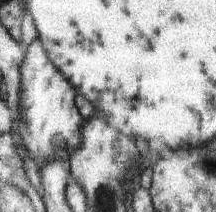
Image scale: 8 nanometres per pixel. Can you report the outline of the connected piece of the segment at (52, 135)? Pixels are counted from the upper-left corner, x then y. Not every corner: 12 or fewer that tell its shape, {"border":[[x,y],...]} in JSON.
{"border":[[36,40],[23,62],[19,148],[41,173],[83,148],[77,88]]}

